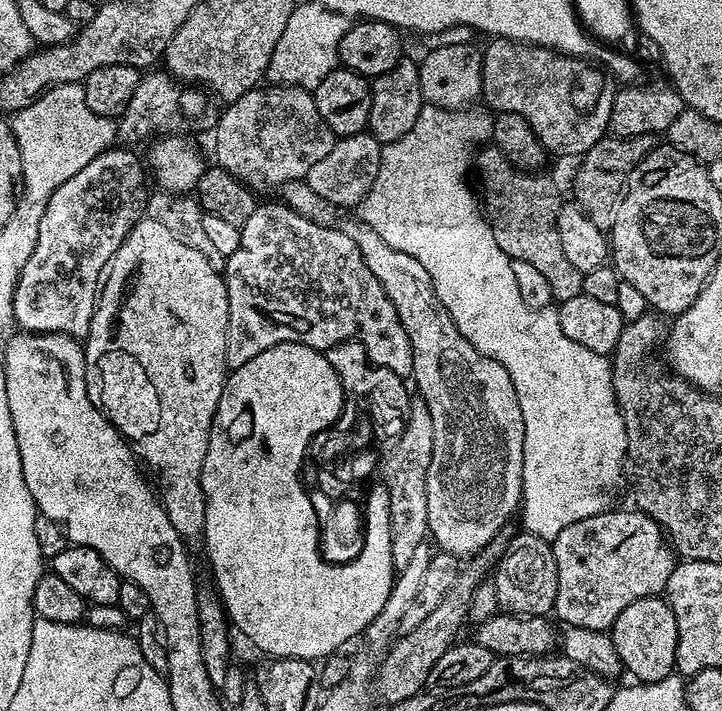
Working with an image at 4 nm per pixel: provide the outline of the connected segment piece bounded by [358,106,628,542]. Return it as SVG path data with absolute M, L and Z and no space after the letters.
M425 106L420 109L418 114L418 122L414 122L414 126L406 134L402 134L402 138L398 138L394 142L383 145L380 150L380 165L378 166L378 176L374 178L374 186L370 186L370 190L366 194L366 198L361 204L358 205L358 213L360 212L359 219L369 228L374 230L374 234L378 234L378 238L382 238L382 242L386 242L386 246L394 246L394 250L402 250L402 254L410 254L410 258L415 258L418 262L422 262L422 266L426 270L426 274L430 274L430 282L434 282L434 290L438 294L438 298L442 302L442 306L446 306L446 310L450 314L450 318L454 322L454 326L458 326L458 330L462 334L462 338L466 338L466 342L470 342L470 346L474 346L474 350L478 350L482 356L486 358L494 358L494 362L498 362L502 366L506 366L506 374L510 374L510 382L514 382L514 390L518 394L518 406L522 406L522 422L524 423L524 465L522 466L522 490L523 494L520 495L520 506L518 509L519 519L524 519L524 525L522 525L523 531L540 536L543 540L553 541L555 536L560 534L566 526L573 525L574 522L579 522L582 518L590 518L591 515L602 514L603 512L611 509L614 502L612 502L612 495L616 492L616 487L620 484L620 475L623 477L626 472L626 457L628 454L628 443L626 442L626 426L624 425L624 419L620 413L620 408L616 405L616 391L612 385L612 366L608 356L602 354L594 354L594 350L586 350L586 346L578 346L578 342L573 342L570 338L566 338L566 334L562 334L562 322L560 321L560 313L555 307L549 306L546 308L531 308L526 306L526 302L522 302L522 294L518 294L518 281L514 279L514 270L512 269L512 260L502 250L502 246L498 246L498 241L494 238L494 230L488 225L488 218L482 211L481 201L474 193L468 189L468 168L473 167L474 153L477 151L478 146L483 145L485 141L491 137L492 134L492 121L493 117L489 115L487 111L479 112L476 106L469 106L467 108L433 108L431 106Z

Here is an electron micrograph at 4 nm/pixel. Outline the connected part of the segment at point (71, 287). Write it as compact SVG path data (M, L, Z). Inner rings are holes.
M128 146L108 148L50 194L38 226L34 254L22 266L12 295L17 329L87 337L102 273L148 206L150 192L144 189L146 168L141 157L139 160L132 152L135 151Z

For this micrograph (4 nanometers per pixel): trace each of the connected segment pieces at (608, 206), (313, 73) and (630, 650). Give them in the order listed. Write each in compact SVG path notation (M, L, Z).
M653 134L637 136L605 135L590 150L579 157L580 169L576 172L576 200L582 211L588 215L587 223L593 228L611 230L614 226L616 210L624 201L624 189L634 169L640 161L657 147L658 140Z
M319 2L297 3L290 14L290 22L286 22L286 30L282 30L282 38L278 38L278 46L274 46L274 54L268 63L267 79L273 85L292 84L295 88L315 90L322 78L326 78L326 74L330 74L340 64L338 46L349 27L349 17L339 16L337 12L323 8Z
M659 595L638 598L622 610L612 624L610 635L623 671L629 672L639 683L653 684L673 675L678 650L678 622L667 599Z

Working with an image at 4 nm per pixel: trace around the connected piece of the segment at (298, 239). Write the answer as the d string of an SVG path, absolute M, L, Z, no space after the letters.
M260 202L257 203L254 214L250 214L250 218L246 218L246 222L239 230L240 241L238 242L238 250L234 250L234 254L226 257L226 263L222 269L224 285L228 288L226 358L228 359L229 369L241 368L246 362L250 362L250 358L262 354L262 350L273 348L279 344L305 344L311 348L327 350L340 340L357 340L368 351L368 359L373 364L390 370L399 376L411 377L414 358L410 350L410 338L406 338L406 330L402 330L402 322L398 318L398 310L394 310L394 302L390 302L386 290L382 290L382 282L378 282L378 278L374 278L370 266L366 266L366 262L362 258L362 250L358 250L354 238L350 238L343 227L341 229L340 226L327 228L321 224L310 222L283 202L277 202L277 204L264 204L264 202Z

